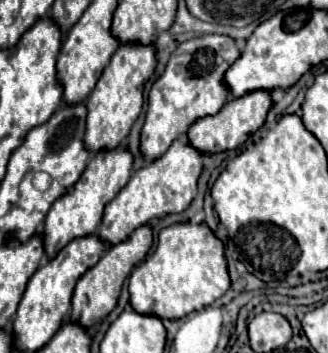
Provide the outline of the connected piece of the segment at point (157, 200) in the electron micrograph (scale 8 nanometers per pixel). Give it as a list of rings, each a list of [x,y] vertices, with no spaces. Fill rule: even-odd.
[[[185,136],[177,138],[161,158],[139,168],[125,184],[125,188],[115,196],[115,200],[111,200],[111,204],[105,206],[103,222],[97,232],[99,240],[119,244],[125,238],[129,238],[135,228],[145,226],[155,218],[183,212],[197,194],[197,178],[203,168],[201,160],[203,156],[189,146]]]

